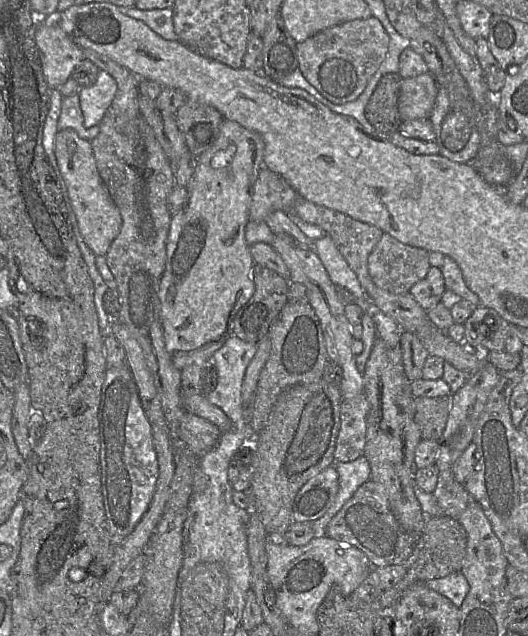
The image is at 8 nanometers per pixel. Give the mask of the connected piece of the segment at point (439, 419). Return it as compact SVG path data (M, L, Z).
M451 396L419 397L414 399L414 405L422 439L438 441L447 424Z

